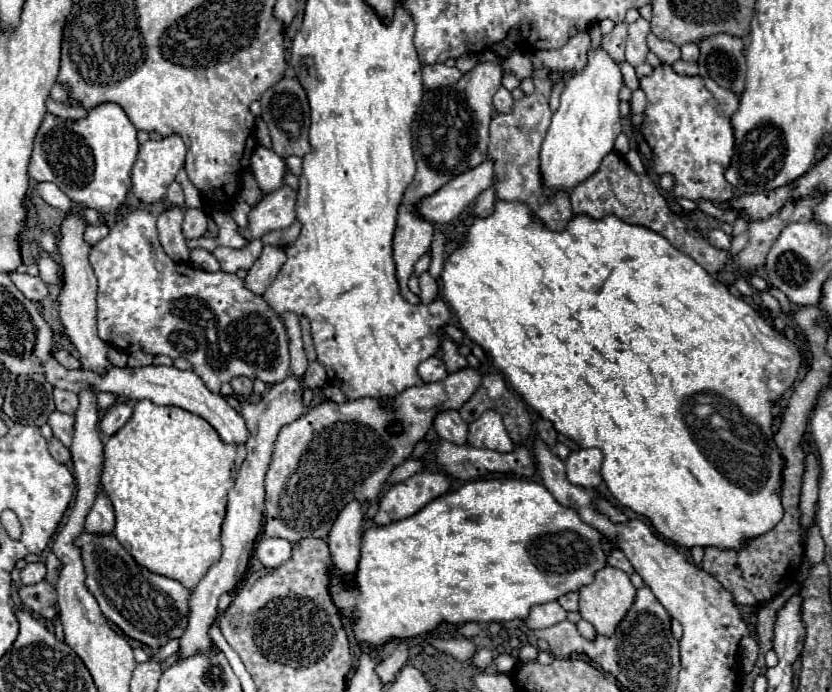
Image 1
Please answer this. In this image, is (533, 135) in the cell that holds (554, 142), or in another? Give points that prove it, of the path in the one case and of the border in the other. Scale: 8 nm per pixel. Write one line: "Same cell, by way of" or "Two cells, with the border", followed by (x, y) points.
Two cells, with the border (552, 113), (552, 120), (547, 130), (547, 135), (540, 147), (542, 193), (547, 198), (559, 192), (569, 193)

